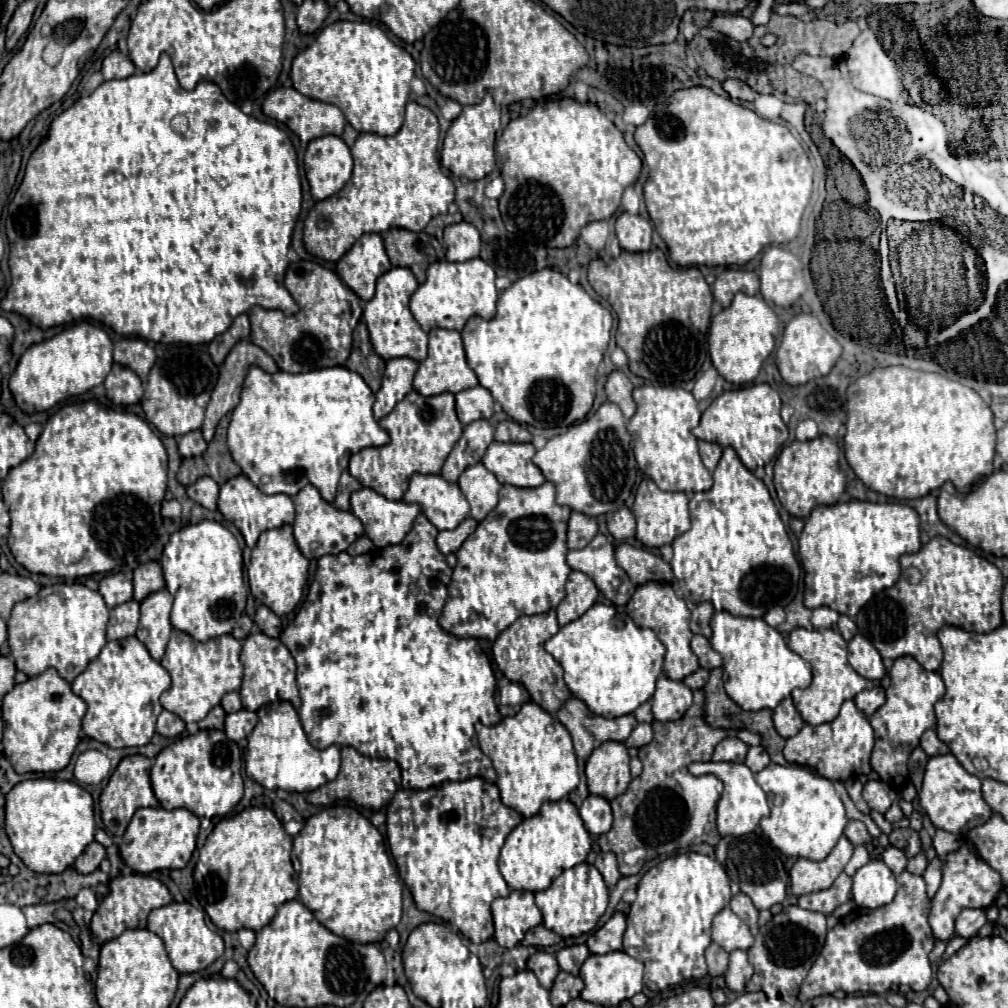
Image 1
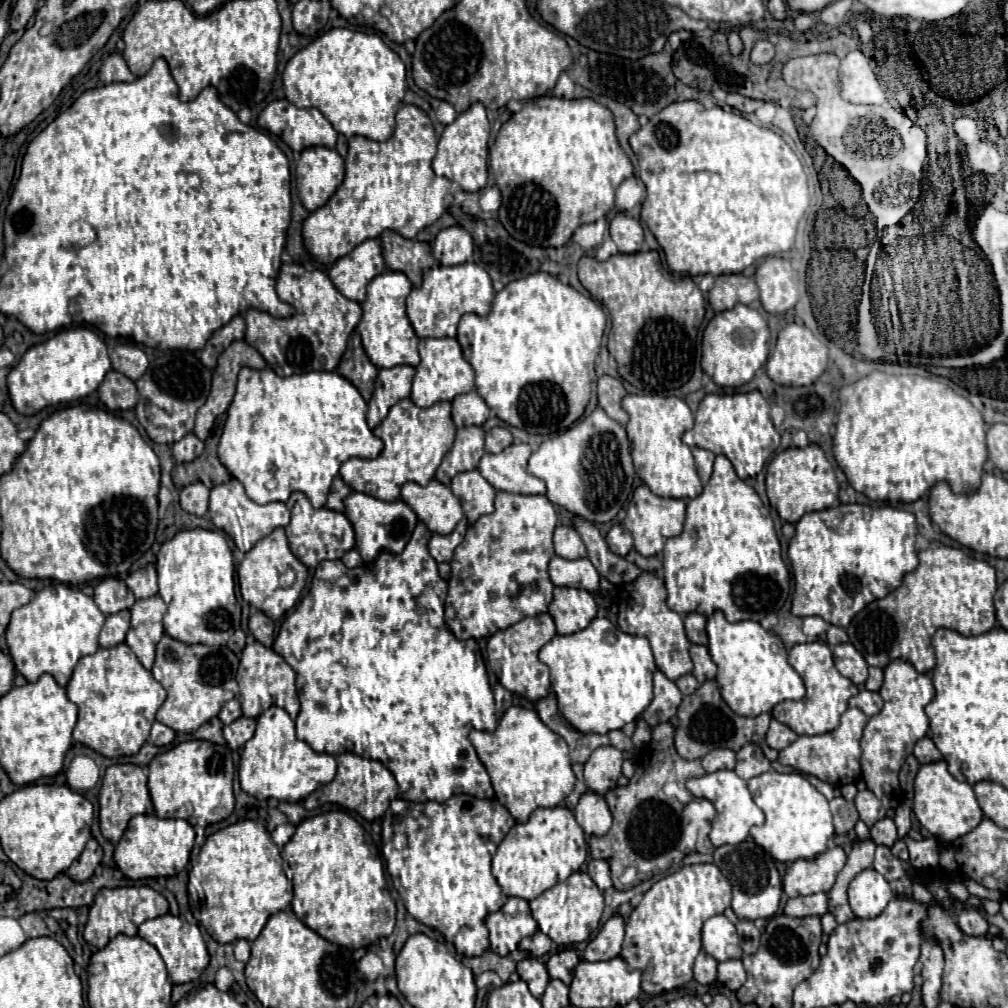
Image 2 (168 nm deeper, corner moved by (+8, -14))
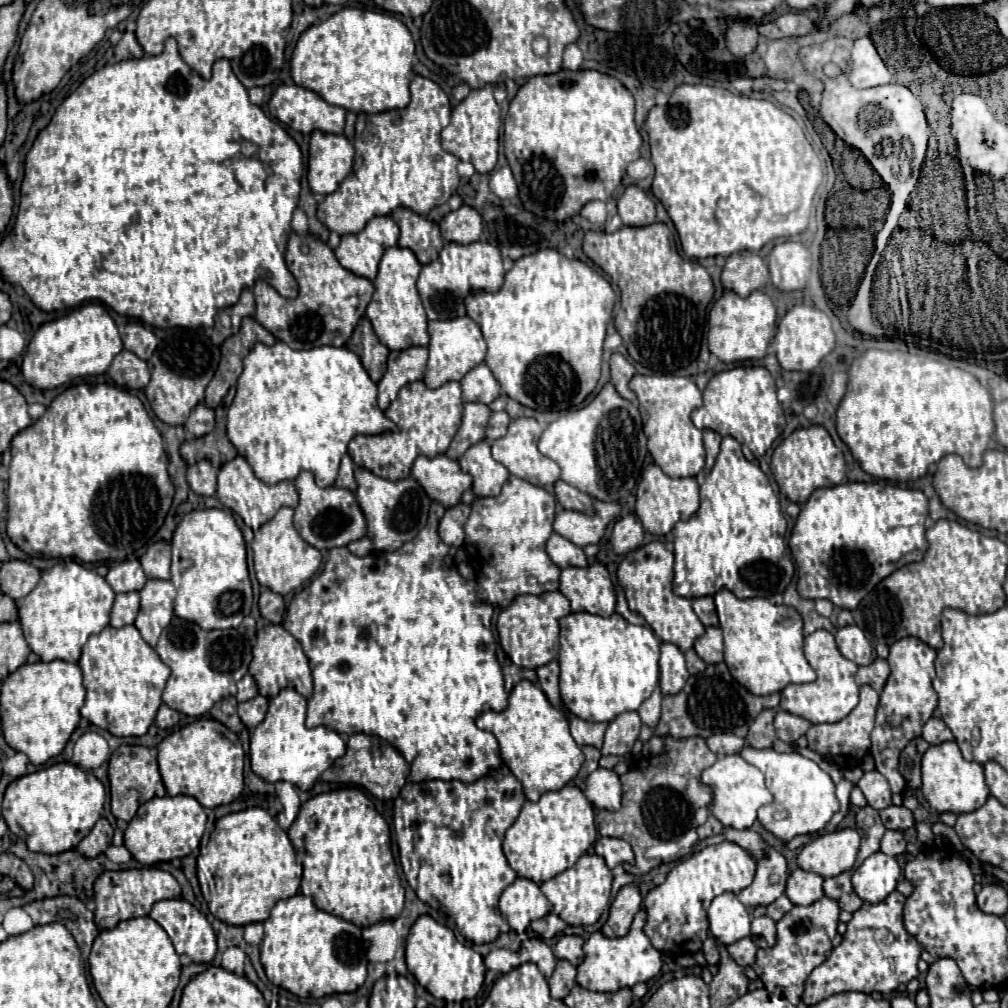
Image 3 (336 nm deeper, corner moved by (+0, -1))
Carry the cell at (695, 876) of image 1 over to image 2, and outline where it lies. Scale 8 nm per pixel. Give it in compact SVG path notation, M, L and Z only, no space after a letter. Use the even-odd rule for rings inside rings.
M712 863L684 865L644 893L640 905L626 921L626 937L620 957L628 963L630 971L642 973L642 989L648 995L656 997L694 979L692 965L702 949L702 925L706 919L724 913L724 909L730 907L730 901L730 885Z

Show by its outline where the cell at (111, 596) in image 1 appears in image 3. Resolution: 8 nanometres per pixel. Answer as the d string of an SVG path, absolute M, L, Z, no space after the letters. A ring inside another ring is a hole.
M134 558L112 566L106 574L106 580L110 582L114 592L132 592L132 590L140 590L146 584L146 574L140 562Z

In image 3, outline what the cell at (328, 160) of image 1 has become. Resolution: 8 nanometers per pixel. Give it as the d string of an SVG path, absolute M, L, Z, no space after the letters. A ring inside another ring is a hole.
M312 132L308 156L308 184L314 194L332 194L350 174L354 146L346 136Z

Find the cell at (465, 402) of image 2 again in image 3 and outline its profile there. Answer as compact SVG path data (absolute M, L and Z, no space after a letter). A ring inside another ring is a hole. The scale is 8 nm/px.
M482 362L480 366L472 368L462 380L462 398L466 402L482 402L482 404L490 404L494 398L500 396L500 384L494 378L494 374L490 372L490 368Z

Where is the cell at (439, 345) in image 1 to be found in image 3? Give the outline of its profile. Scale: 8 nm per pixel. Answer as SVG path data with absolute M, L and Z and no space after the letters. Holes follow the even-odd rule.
M470 316L428 322L428 334L430 334L430 344L428 344L430 356L424 374L424 384L428 388L438 388L450 380L462 380L464 374L468 374L474 366L484 362L486 342L482 338L478 324Z

